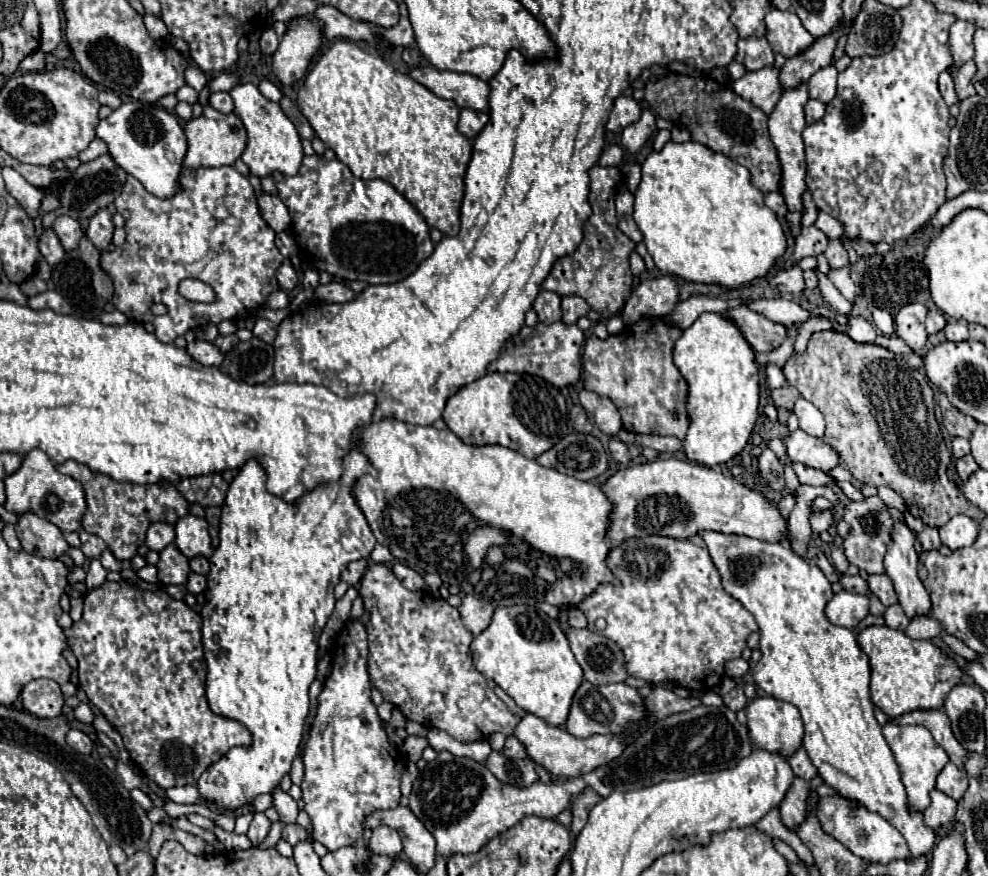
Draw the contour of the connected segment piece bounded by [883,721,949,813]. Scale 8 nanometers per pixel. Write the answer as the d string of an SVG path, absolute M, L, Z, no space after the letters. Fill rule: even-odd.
M887 721L883 725L883 735L895 755L895 761L899 763L901 781L907 789L909 813L925 811L929 805L929 793L935 789L935 779L937 779L939 771L949 763L945 749L933 741L929 729L925 729L923 725L897 725L893 721Z

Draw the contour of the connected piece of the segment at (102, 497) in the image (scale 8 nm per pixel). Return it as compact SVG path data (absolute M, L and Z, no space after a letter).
M65 461L57 465L57 469L73 479L77 479L85 489L87 511L83 515L83 529L89 533L99 535L111 549L117 559L131 559L137 553L137 547L143 545L147 527L155 521L165 521L175 525L181 517L189 515L189 503L179 493L179 507L177 507L177 489L169 481L161 481L159 485L135 485L135 483L119 483L107 475L93 473L89 467L77 461Z

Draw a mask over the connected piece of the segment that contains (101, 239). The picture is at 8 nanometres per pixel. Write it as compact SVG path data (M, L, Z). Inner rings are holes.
M101 209L91 217L91 223L87 227L87 237L99 251L105 251L109 247L109 243L111 243L113 229L115 227L111 223L109 209Z

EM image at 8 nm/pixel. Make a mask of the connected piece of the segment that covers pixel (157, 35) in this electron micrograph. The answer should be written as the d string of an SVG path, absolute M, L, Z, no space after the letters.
M147 13L143 19L145 19L145 27L147 27L149 35L151 35L155 41L159 41L159 39L165 39L165 37L169 35L169 31L165 29L165 23L163 23L161 19L157 19L157 17L149 15L149 13Z

